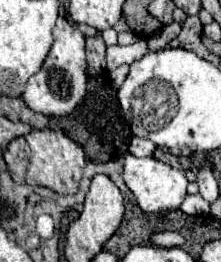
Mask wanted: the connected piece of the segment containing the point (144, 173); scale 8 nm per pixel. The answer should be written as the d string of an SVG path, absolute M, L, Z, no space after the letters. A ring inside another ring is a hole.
M126 154L126 162L124 162L123 180L126 186L132 190L138 206L146 212L146 214L158 214L158 212L168 212L168 210L176 210L184 196L186 196L186 176L182 170L172 168L170 164L164 164L152 156L148 158L136 158L132 154Z

